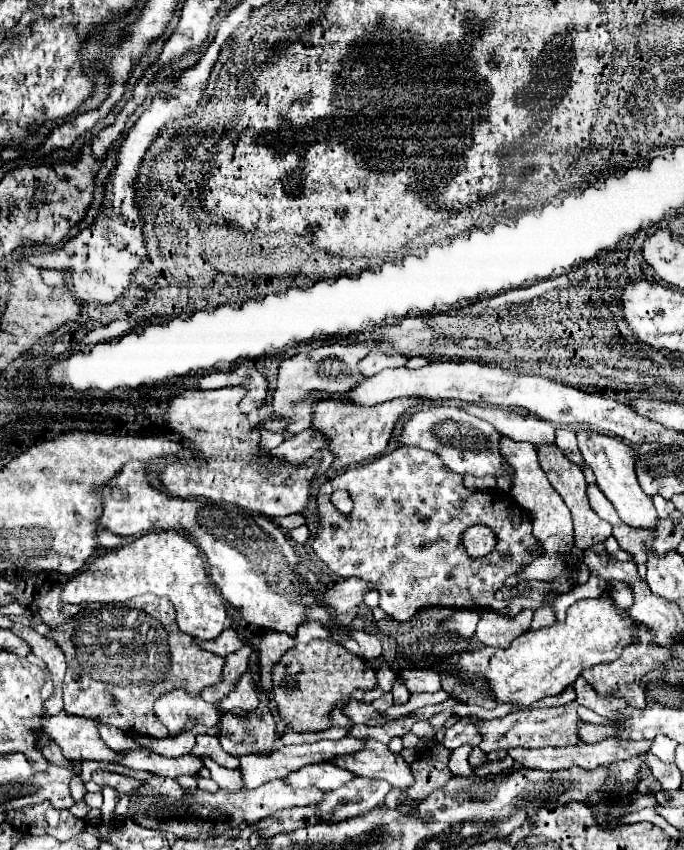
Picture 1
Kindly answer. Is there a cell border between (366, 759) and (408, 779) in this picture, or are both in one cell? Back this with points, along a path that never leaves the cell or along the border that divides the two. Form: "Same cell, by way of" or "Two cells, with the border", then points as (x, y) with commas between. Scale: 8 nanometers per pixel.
Same cell, by way of (387, 762)

